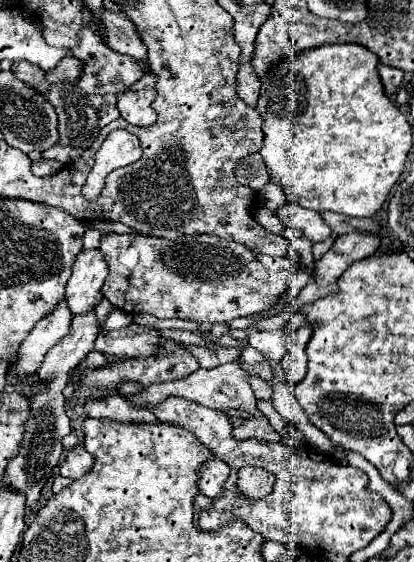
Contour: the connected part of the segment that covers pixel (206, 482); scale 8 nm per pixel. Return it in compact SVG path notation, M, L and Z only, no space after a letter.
M211 458L207 462L203 462L203 466L199 468L199 482L197 482L197 488L203 496L217 496L223 488L223 482L227 480L229 476L229 468L227 464L223 464L223 460L219 458Z

